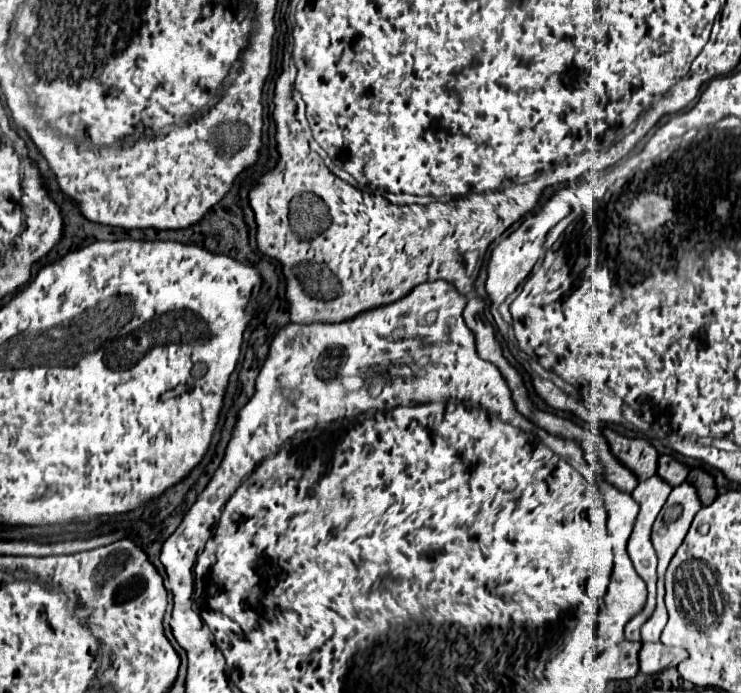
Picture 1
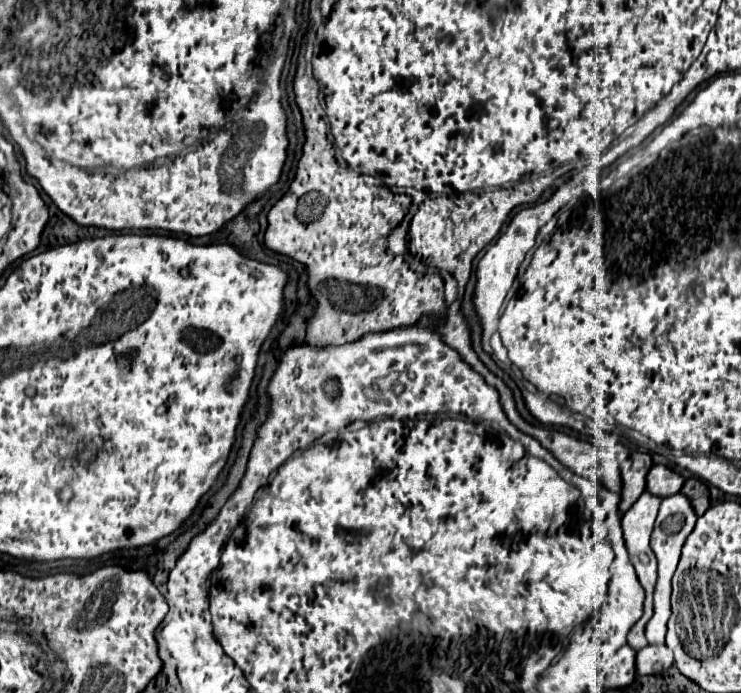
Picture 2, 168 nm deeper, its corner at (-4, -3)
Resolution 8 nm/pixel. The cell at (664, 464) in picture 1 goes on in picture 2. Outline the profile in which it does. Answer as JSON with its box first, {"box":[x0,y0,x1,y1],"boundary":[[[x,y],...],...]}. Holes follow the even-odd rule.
{"box":[646,465,684,497],"boundary":[[[654,465],[646,479],[646,489],[658,497],[676,495],[682,489],[682,485],[684,485],[684,477],[668,469],[666,465]]]}

